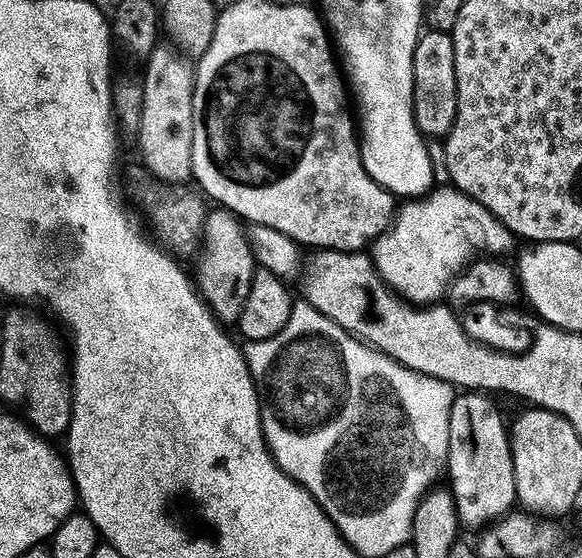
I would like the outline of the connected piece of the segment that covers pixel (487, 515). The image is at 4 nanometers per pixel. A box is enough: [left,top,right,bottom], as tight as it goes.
[446,390,516,528]

